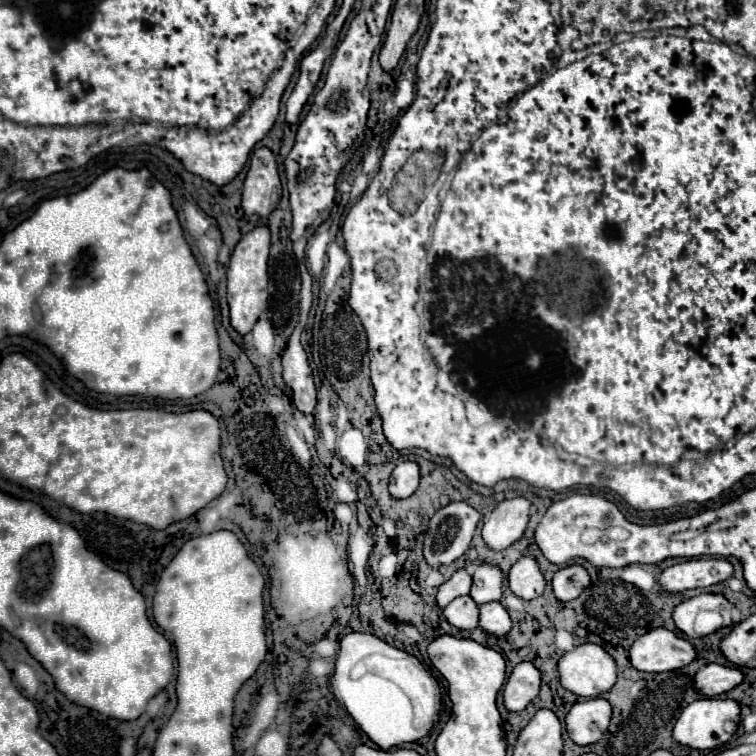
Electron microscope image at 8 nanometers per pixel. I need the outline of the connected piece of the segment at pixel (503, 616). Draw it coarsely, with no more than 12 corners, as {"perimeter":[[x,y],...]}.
{"perimeter":[[500,602],[480,606],[478,628],[504,636],[512,622]]}

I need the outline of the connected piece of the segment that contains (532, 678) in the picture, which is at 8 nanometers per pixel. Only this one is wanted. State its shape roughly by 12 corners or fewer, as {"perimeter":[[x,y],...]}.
{"perimeter":[[520,662],[502,688],[508,712],[540,692],[540,672]]}

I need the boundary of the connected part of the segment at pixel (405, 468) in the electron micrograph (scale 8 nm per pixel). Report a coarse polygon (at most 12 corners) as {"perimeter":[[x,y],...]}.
{"perimeter":[[400,462],[388,492],[402,500],[416,492],[420,468]]}

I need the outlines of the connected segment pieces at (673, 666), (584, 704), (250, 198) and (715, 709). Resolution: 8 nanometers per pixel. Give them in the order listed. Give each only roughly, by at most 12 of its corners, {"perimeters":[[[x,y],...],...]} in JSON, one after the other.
{"perimeters":[[[664,628],[630,648],[640,672],[672,672],[694,658],[694,646]],[[604,698],[576,702],[564,720],[578,746],[608,730],[612,706]],[[254,150],[242,192],[244,218],[266,218],[282,184],[274,154]],[[700,698],[680,712],[672,736],[710,750],[732,738],[734,700]]]}

